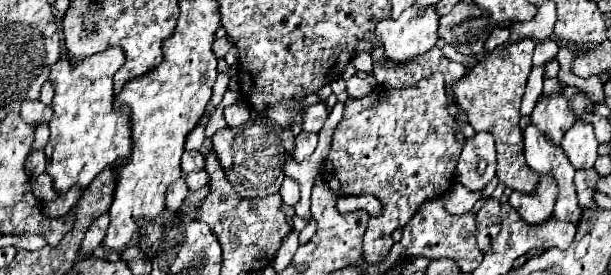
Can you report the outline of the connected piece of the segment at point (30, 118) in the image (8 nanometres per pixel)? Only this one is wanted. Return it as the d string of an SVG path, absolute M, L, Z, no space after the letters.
M24 101L22 109L20 109L20 115L26 123L38 125L38 123L50 121L52 109L50 109L50 105L44 105L42 101Z

